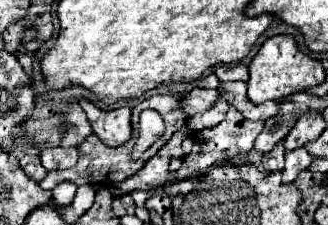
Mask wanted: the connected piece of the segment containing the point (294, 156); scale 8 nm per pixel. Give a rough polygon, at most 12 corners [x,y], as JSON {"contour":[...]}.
{"contour":[[305,149],[285,155],[283,183],[295,183],[297,173],[311,165]]}

